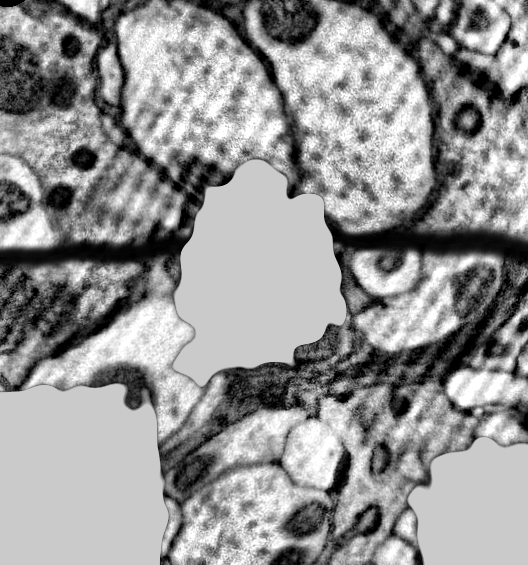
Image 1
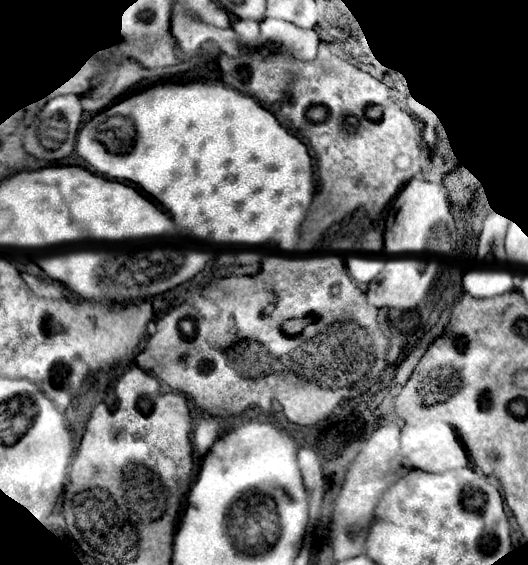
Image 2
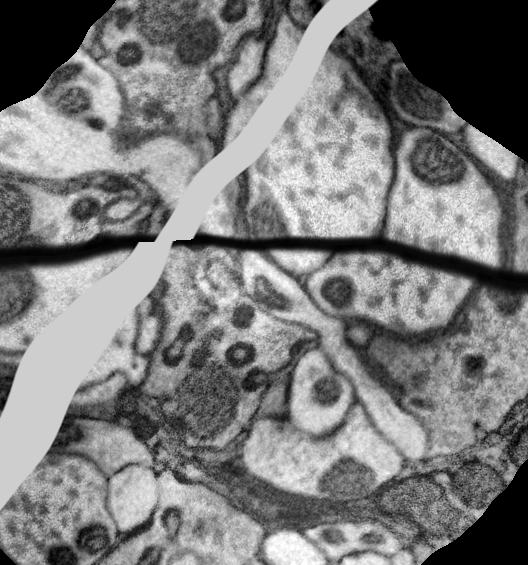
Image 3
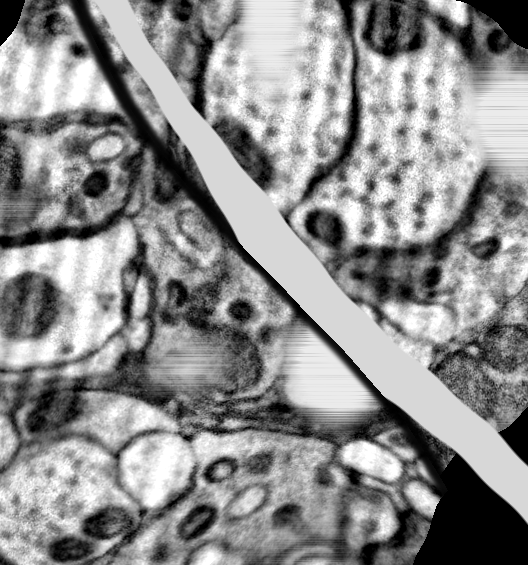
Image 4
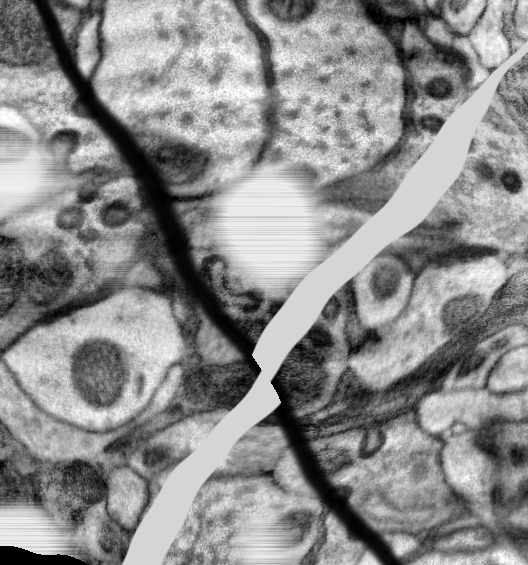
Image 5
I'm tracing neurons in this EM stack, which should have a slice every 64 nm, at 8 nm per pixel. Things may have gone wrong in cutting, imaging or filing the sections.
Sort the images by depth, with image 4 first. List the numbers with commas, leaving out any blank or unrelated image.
4, 3, 1, 5, 2

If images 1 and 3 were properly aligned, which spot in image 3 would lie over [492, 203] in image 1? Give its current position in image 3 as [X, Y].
[472, 380]

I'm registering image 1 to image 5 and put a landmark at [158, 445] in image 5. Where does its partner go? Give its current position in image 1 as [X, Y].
[191, 462]

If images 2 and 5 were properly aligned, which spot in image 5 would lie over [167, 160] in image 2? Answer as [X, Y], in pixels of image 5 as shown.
[309, 56]

